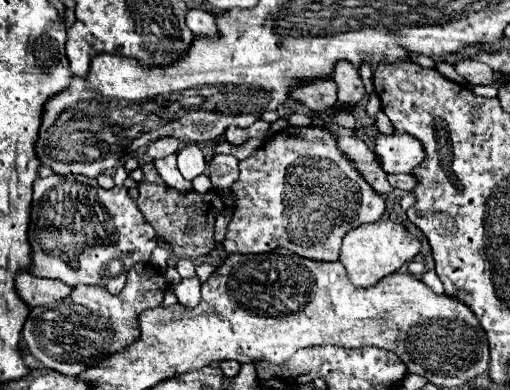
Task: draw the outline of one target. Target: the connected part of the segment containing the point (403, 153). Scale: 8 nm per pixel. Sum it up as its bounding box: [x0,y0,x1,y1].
[373,134,425,174]

